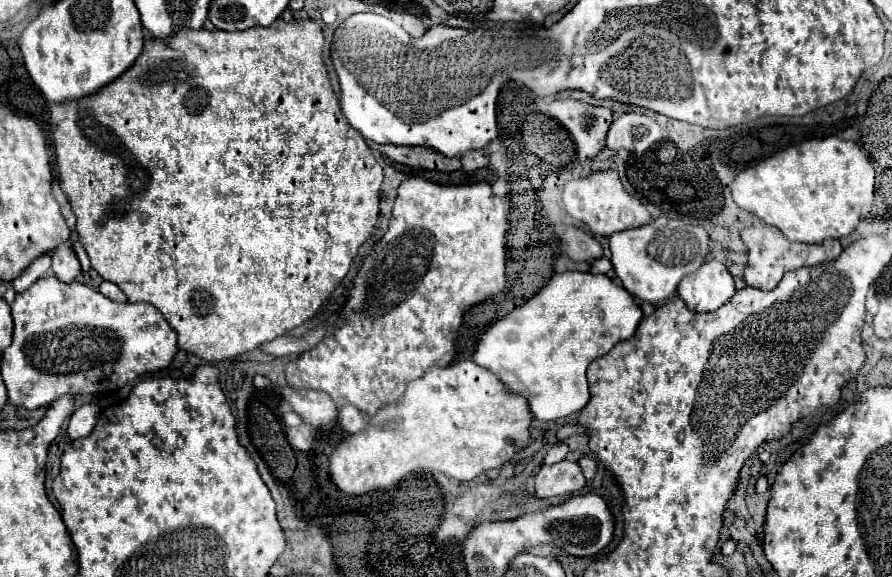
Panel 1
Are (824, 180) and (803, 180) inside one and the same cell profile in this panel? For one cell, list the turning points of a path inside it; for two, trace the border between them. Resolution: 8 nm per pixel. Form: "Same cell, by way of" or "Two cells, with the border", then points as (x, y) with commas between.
Same cell, by way of (815, 175)

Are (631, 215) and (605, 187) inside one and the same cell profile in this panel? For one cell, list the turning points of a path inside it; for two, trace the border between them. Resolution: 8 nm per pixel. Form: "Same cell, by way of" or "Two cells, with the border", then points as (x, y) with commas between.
Same cell, by way of (621, 199)

